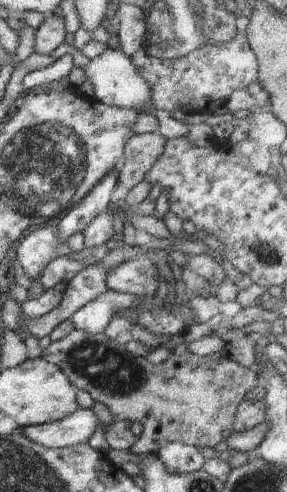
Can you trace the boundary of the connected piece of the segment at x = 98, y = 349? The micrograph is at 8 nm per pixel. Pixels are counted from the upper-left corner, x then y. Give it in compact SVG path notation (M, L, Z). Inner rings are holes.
M73 329L65 338L52 342L40 357L59 367L77 390L86 391L95 402L106 405L114 420L141 423L141 434L130 448L132 453L141 456L156 453L168 442L180 442L201 451L213 452L215 445L231 436L237 407L249 398L252 389L260 385L254 370L238 365L224 351L207 356L191 352L176 355L172 352L165 361L155 364L145 357L132 355L124 344L118 344L104 332L89 334Z

